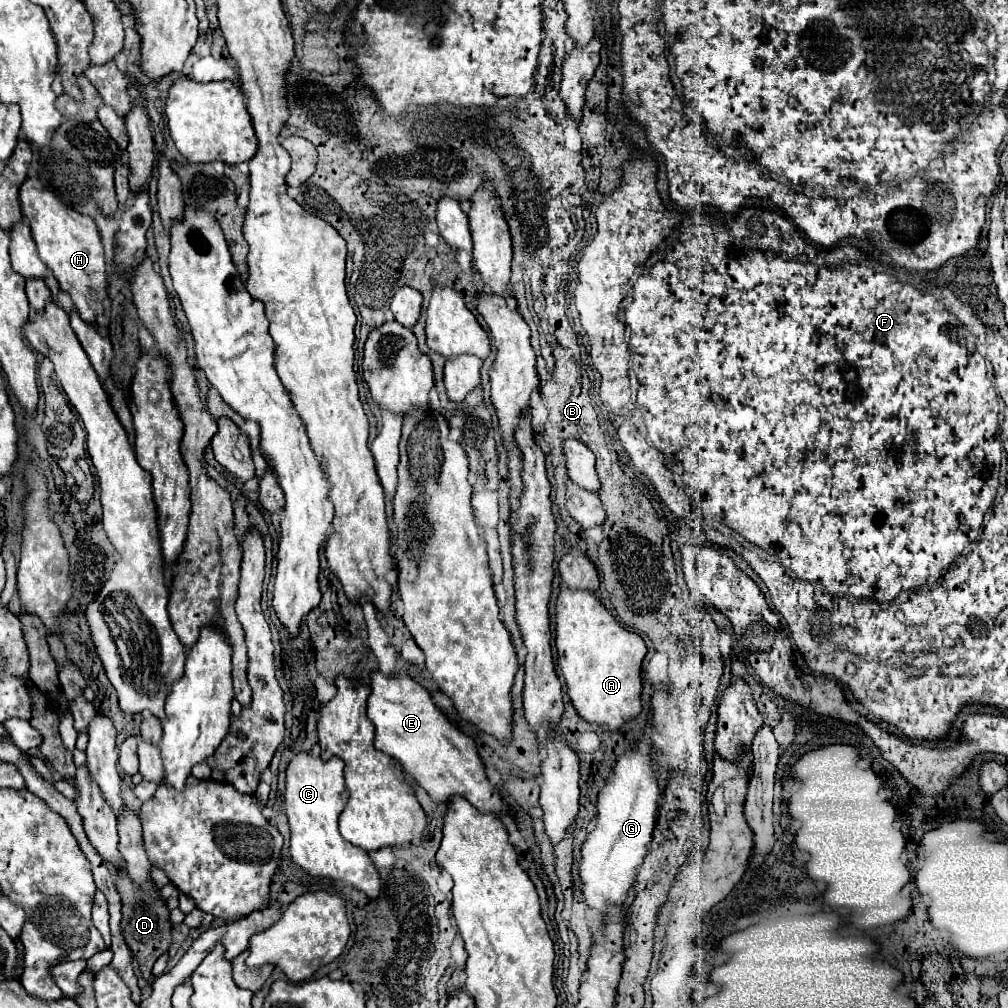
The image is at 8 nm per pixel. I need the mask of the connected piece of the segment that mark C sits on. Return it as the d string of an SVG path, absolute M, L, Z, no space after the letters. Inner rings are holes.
M298 753L288 763L284 805L290 821L290 855L292 861L300 865L308 875L346 881L372 899L380 893L378 871L372 865L368 853L356 845L348 845L338 831L338 815L346 807L348 799L342 771L344 761L338 757L322 761L310 753Z

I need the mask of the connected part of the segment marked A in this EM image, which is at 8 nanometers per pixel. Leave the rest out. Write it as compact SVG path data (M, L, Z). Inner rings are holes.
M568 587L560 591L556 601L556 649L568 695L586 721L604 723L610 731L618 731L624 721L640 713L640 665L646 643L638 633L620 627L596 593Z

